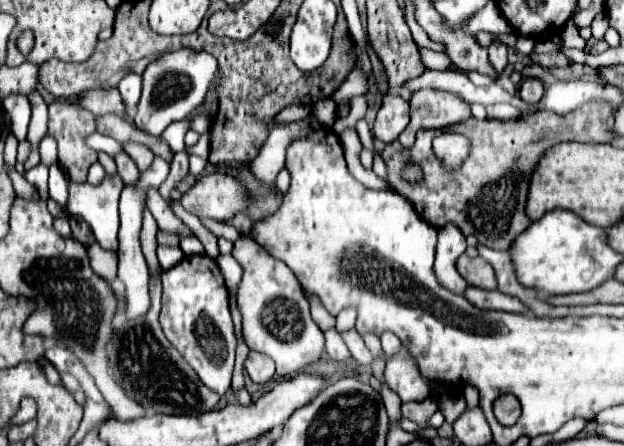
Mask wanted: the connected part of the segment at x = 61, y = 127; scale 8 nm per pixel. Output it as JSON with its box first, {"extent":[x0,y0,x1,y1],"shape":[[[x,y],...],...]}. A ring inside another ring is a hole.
{"extent":[48,115,98,181],"shape":[[[48,115],[48,135],[58,143],[58,163],[72,181],[86,181],[90,165],[98,161],[98,153],[86,145],[86,137],[94,131],[96,129],[66,129],[66,117],[56,119],[56,115]]]}

